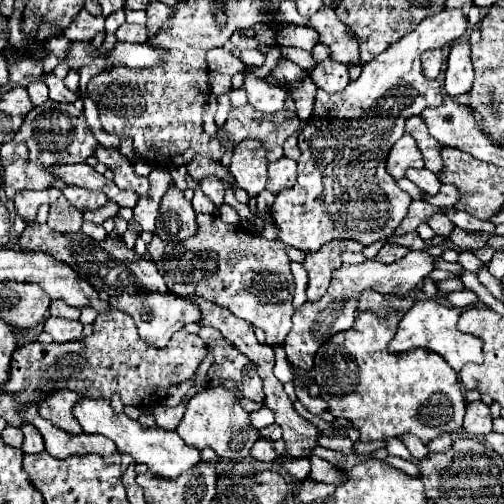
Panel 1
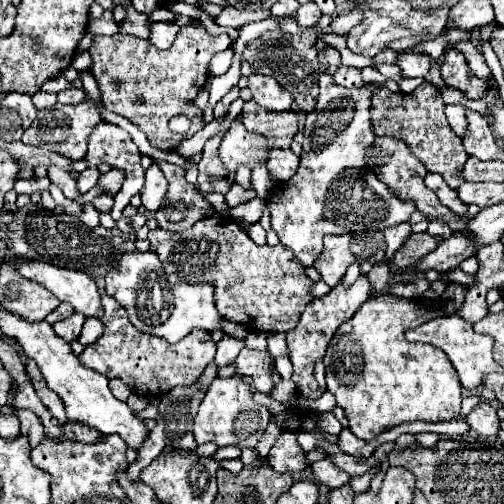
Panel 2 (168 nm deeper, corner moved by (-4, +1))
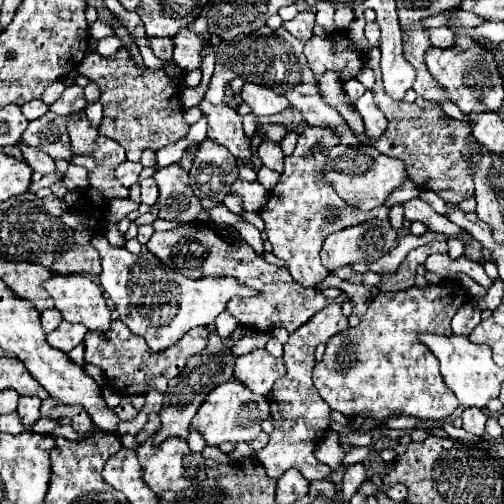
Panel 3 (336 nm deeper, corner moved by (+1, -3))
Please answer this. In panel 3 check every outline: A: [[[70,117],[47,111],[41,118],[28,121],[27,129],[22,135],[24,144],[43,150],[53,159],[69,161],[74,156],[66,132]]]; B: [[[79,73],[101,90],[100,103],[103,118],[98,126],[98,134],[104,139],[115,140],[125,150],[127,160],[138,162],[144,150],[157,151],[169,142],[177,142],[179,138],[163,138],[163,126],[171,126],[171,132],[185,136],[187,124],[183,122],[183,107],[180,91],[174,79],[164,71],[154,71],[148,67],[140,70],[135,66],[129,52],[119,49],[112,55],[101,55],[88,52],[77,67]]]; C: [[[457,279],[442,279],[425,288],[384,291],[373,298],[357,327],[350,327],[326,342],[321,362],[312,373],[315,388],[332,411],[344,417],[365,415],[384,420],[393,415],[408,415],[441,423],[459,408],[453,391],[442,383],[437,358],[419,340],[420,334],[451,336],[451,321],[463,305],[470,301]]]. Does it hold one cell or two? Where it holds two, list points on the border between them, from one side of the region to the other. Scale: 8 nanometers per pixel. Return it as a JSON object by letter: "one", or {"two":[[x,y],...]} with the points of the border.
{"A":"one","B":"one","C":"one"}

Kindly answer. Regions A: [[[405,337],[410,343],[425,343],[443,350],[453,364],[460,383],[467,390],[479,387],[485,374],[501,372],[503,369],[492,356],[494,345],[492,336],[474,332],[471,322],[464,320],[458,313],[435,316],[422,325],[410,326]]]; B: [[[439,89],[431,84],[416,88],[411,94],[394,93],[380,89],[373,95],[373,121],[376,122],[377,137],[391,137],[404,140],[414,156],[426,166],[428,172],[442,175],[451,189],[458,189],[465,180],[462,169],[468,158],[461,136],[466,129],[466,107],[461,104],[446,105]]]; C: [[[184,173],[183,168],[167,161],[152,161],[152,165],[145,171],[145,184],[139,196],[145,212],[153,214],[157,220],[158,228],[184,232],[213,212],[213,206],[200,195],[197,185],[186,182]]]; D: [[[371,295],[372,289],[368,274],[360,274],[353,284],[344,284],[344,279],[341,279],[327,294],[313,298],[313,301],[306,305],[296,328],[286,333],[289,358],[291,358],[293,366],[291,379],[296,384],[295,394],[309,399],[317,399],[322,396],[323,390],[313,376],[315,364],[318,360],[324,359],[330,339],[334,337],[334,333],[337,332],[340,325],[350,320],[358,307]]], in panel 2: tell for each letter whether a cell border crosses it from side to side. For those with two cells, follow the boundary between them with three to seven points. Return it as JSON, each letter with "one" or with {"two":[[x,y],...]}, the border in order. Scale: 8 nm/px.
{"A":"one","B":{"two":[[447,105],[444,108],[447,124],[460,137]]},"C":{"two":[[156,161],[166,181],[166,193],[162,204],[154,214]]},"D":"one"}

